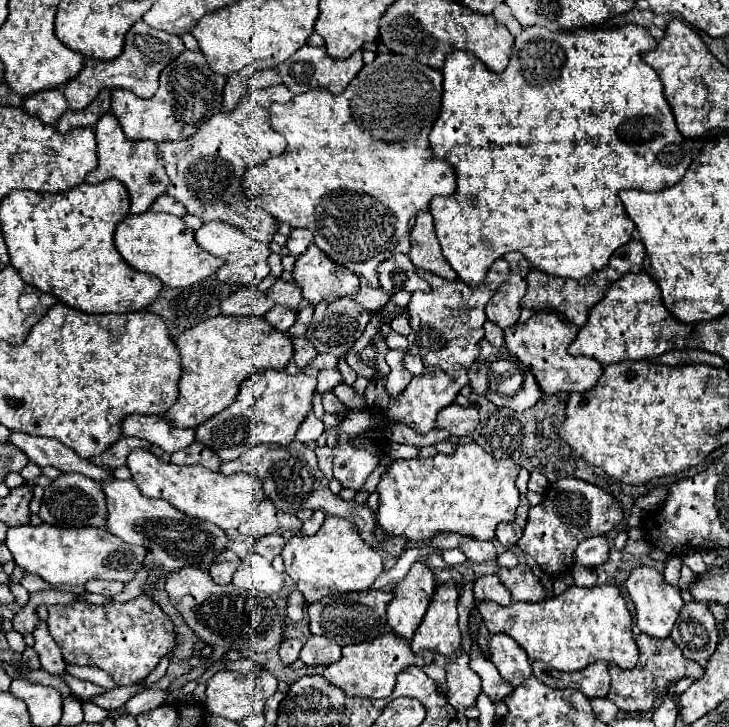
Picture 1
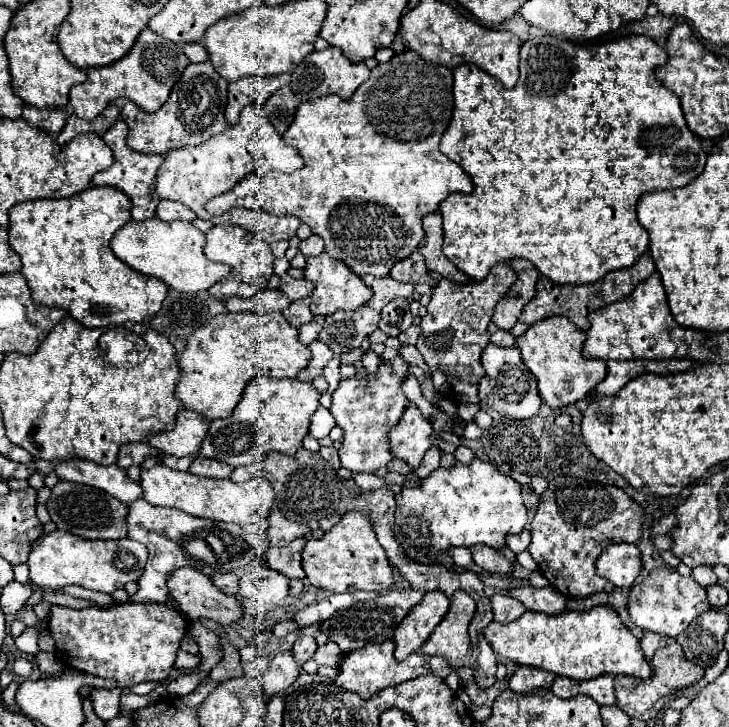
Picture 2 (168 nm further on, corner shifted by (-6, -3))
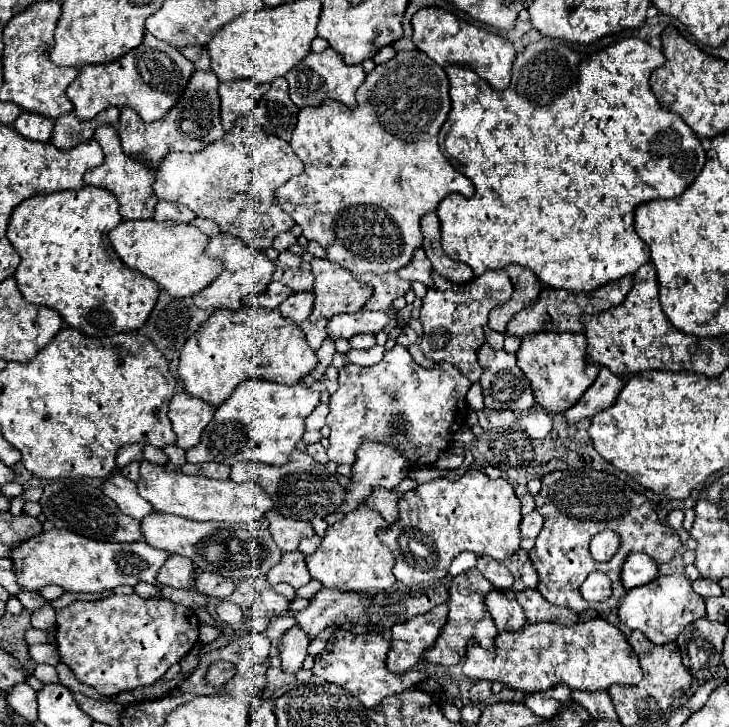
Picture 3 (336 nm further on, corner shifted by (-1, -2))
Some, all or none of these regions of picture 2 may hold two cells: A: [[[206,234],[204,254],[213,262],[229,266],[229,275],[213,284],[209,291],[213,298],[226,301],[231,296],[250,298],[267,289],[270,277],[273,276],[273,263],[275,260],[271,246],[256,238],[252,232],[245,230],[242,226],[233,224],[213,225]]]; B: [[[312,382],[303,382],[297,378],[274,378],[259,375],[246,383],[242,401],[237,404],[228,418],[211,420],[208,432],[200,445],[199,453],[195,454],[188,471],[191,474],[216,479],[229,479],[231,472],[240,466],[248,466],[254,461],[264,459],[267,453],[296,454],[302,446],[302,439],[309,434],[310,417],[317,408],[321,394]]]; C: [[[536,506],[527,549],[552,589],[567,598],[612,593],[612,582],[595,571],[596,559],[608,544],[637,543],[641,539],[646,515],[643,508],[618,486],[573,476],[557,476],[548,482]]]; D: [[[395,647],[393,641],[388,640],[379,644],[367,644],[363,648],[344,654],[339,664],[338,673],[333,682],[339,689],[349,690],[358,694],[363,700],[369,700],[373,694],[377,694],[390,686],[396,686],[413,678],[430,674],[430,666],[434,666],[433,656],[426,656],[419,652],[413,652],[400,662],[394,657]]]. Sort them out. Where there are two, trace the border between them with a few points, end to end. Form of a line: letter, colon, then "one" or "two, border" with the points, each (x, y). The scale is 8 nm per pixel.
A: one
B: two, border (198, 453), (205, 457), (212, 457), (228, 463), (234, 469)
C: one
D: one

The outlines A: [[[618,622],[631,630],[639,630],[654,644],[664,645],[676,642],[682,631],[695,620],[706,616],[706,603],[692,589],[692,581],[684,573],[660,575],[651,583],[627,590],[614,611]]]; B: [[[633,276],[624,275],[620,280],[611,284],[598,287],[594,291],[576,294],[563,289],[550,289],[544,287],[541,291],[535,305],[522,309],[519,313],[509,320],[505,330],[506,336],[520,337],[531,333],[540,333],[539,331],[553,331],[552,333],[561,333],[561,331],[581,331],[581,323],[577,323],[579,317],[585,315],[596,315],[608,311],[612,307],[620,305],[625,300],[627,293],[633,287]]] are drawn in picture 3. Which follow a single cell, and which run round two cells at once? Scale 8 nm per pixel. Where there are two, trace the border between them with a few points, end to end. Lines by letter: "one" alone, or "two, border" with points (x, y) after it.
A: one
B: one

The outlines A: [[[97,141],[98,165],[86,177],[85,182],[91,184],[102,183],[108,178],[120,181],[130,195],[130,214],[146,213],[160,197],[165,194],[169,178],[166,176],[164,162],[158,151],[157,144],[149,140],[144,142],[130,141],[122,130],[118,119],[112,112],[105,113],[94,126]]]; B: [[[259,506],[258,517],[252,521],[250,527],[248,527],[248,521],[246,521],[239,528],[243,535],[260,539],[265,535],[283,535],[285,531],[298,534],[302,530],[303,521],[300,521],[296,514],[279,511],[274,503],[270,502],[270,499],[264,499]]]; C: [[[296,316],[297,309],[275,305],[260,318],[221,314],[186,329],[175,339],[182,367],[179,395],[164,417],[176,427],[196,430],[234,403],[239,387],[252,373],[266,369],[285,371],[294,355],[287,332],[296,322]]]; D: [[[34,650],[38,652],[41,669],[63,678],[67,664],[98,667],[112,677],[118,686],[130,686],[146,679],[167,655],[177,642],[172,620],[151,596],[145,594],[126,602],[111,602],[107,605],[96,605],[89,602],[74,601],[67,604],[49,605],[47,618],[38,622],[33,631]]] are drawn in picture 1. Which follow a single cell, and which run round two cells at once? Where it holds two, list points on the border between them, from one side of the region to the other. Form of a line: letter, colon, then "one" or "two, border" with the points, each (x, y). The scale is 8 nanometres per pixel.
A: one
B: one
C: two, border (262, 318), (274, 327), (286, 334)
D: two, border (45, 619), (47, 631), (59, 647), (60, 654), (66, 664)

